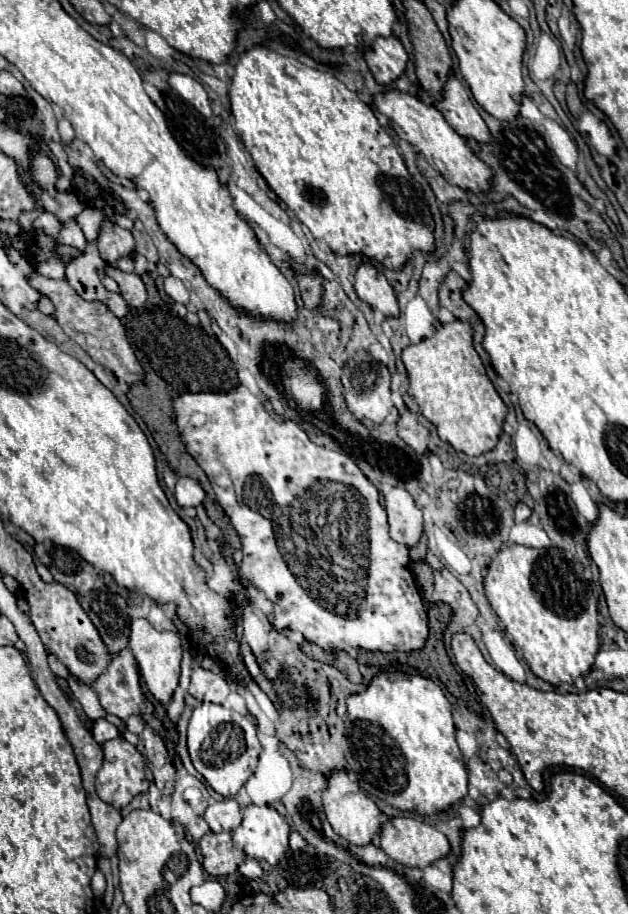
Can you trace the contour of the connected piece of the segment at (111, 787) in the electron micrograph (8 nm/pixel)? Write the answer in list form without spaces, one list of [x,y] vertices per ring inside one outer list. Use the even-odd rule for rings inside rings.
[[[122,736],[106,742],[104,746],[104,764],[102,768],[98,770],[98,776],[96,776],[96,792],[98,796],[112,804],[114,808],[124,808],[134,796],[138,794],[146,794],[148,792],[148,778],[146,778],[146,772],[144,772],[144,756],[136,750],[136,746],[128,744]]]

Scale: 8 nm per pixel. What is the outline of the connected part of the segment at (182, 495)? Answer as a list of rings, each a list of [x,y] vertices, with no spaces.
[[[180,476],[178,482],[176,482],[176,502],[178,506],[182,508],[190,508],[190,506],[198,506],[202,504],[204,500],[204,490],[200,488],[200,484],[192,478],[186,478],[186,476]]]

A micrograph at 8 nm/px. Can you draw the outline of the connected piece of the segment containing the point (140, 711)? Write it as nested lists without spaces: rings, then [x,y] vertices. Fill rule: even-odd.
[[[122,650],[110,662],[110,666],[106,668],[106,672],[94,682],[94,688],[98,692],[98,698],[100,698],[102,708],[106,712],[116,714],[122,720],[126,720],[128,716],[136,714],[136,716],[140,716],[144,720],[146,726],[150,726],[150,720],[156,720],[156,712],[154,712],[152,702],[146,700],[146,696],[140,690],[140,674],[138,674],[138,668],[136,668],[136,662],[134,662],[134,656],[132,656],[130,650]]]

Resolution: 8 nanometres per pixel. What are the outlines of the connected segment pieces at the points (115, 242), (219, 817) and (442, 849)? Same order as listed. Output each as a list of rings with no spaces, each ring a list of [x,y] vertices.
[[[104,222],[98,234],[98,250],[106,262],[116,262],[118,258],[134,252],[134,238],[114,222]]]
[[[228,798],[228,800],[220,800],[220,802],[212,802],[206,808],[204,814],[208,826],[212,832],[232,832],[234,828],[240,826],[242,822],[242,812],[236,800]]]
[[[392,816],[388,818],[382,828],[380,828],[380,838],[378,838],[378,846],[398,864],[410,866],[410,868],[422,868],[428,866],[432,862],[436,862],[442,856],[448,856],[450,852],[450,844],[446,840],[446,836],[442,832],[438,832],[434,826],[416,820],[412,816]]]

